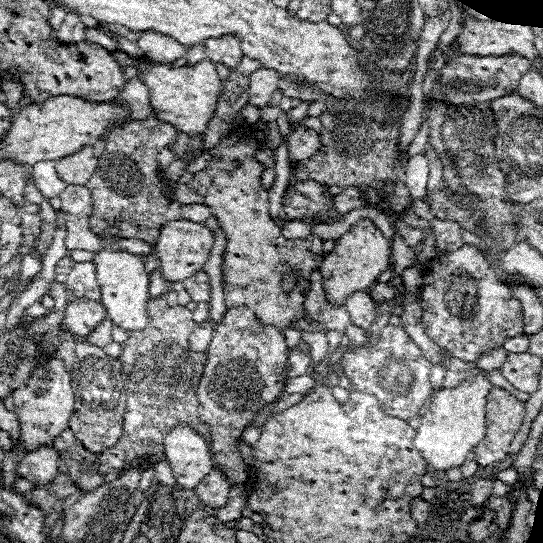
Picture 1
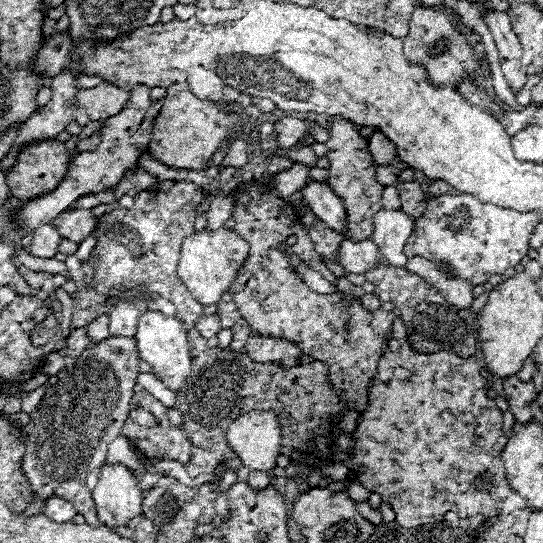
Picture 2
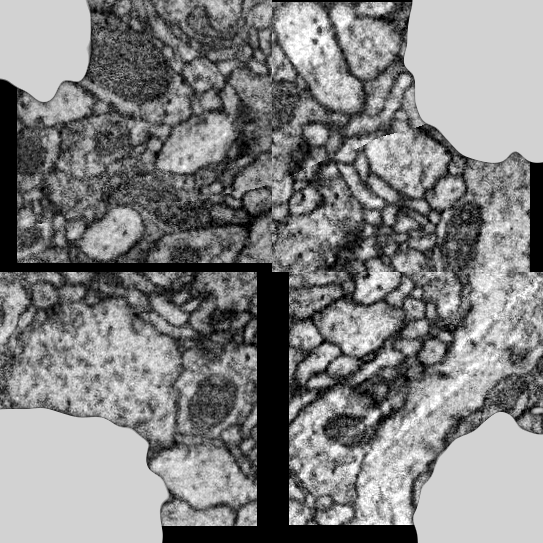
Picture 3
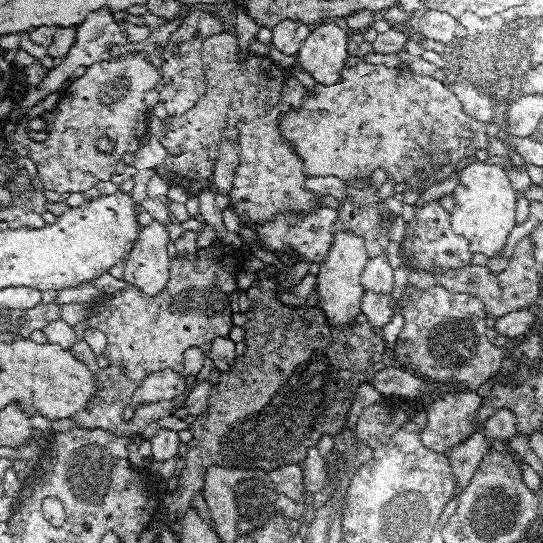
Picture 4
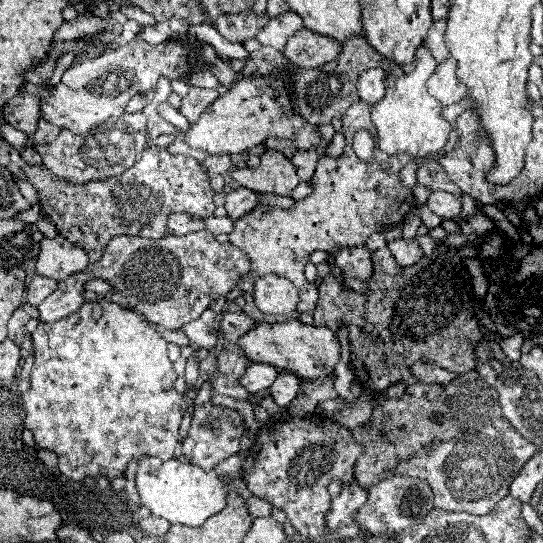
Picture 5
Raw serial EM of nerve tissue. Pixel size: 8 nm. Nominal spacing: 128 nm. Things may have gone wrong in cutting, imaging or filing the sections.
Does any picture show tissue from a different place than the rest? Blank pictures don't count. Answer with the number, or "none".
none

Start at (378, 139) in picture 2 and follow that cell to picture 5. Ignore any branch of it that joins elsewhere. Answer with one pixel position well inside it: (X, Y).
(425, 374)

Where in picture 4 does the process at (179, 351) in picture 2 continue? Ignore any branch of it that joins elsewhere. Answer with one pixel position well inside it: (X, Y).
(85, 242)

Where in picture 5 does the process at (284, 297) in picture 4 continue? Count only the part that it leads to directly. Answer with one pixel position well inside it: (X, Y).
(351, 199)

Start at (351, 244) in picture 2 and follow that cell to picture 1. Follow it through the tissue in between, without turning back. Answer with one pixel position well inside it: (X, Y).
(361, 305)

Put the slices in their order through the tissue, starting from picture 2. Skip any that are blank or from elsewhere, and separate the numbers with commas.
2, 3, 1, 5, 4

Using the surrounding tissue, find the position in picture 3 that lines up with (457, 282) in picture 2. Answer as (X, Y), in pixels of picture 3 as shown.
(251, 424)

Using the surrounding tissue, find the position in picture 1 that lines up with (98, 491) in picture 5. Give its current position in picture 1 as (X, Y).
(421, 508)

